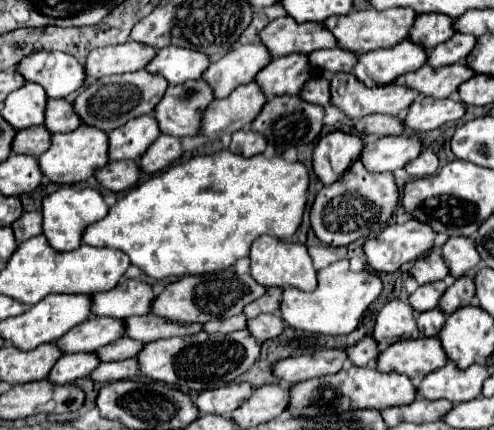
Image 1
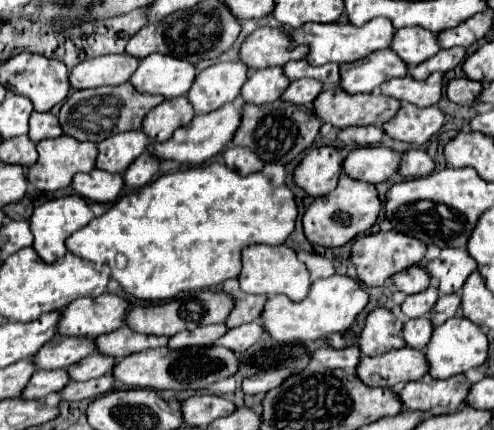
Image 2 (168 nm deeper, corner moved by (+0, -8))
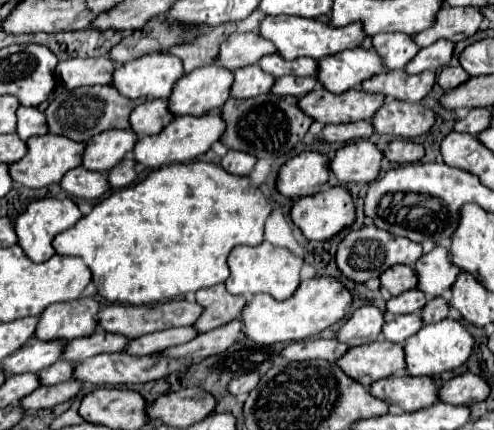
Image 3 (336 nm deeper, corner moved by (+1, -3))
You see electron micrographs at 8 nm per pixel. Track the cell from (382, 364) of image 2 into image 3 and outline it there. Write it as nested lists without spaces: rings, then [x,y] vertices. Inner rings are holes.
[[[375,341],[363,347],[351,347],[335,365],[365,387],[377,379],[405,371],[403,347],[391,341]]]

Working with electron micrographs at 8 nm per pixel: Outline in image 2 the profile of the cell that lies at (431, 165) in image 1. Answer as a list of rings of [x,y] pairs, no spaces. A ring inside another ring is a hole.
[[[408,150],[402,154],[398,174],[402,178],[420,178],[434,172],[434,160],[424,150]]]

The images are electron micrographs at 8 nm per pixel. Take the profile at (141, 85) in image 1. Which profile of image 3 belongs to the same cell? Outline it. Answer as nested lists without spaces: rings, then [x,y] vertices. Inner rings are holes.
[[[93,85],[79,87],[73,91],[63,91],[53,97],[45,115],[49,133],[69,137],[73,141],[89,141],[91,137],[107,131],[107,129],[129,129],[129,113],[137,107],[139,99],[127,99],[119,95],[113,85]]]

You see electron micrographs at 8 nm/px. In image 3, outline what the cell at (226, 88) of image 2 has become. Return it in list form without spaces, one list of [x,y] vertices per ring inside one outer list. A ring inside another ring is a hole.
[[[209,65],[185,73],[169,95],[169,111],[175,117],[201,117],[211,109],[219,109],[229,99],[231,83],[233,73],[219,65]]]

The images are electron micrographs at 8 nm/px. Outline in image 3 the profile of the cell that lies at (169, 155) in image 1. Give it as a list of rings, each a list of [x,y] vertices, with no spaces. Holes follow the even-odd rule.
[[[127,155],[121,163],[117,163],[109,173],[107,173],[107,181],[111,183],[111,189],[123,189],[127,185],[131,185],[135,181],[137,173],[135,173],[135,161],[131,155]]]

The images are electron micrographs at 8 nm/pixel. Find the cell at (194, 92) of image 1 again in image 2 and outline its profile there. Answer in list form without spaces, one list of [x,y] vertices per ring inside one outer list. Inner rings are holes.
[[[178,96],[172,100],[164,100],[160,106],[156,106],[148,116],[144,118],[144,132],[148,132],[148,138],[152,142],[164,142],[172,138],[172,132],[176,128],[188,124],[194,118],[194,108],[188,100],[188,96]]]

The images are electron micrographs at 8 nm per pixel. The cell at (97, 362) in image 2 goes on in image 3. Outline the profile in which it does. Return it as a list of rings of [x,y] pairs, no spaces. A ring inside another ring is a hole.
[[[59,359],[59,363],[53,363],[51,367],[39,371],[37,377],[39,377],[41,385],[57,385],[57,383],[69,381],[73,377],[73,369],[75,369],[73,363],[67,363],[63,359]]]

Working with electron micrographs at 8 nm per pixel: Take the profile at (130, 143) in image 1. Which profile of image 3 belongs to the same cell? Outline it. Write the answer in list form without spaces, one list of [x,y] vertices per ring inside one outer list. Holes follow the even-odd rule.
[[[131,129],[103,131],[95,135],[95,139],[85,143],[81,165],[89,171],[105,173],[111,167],[115,167],[129,151],[133,151],[135,143],[137,143],[137,135]]]

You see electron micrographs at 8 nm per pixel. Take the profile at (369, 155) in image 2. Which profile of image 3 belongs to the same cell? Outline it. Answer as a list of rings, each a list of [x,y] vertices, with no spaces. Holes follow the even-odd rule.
[[[369,141],[343,145],[329,161],[329,171],[339,183],[371,183],[379,177],[383,153]]]

